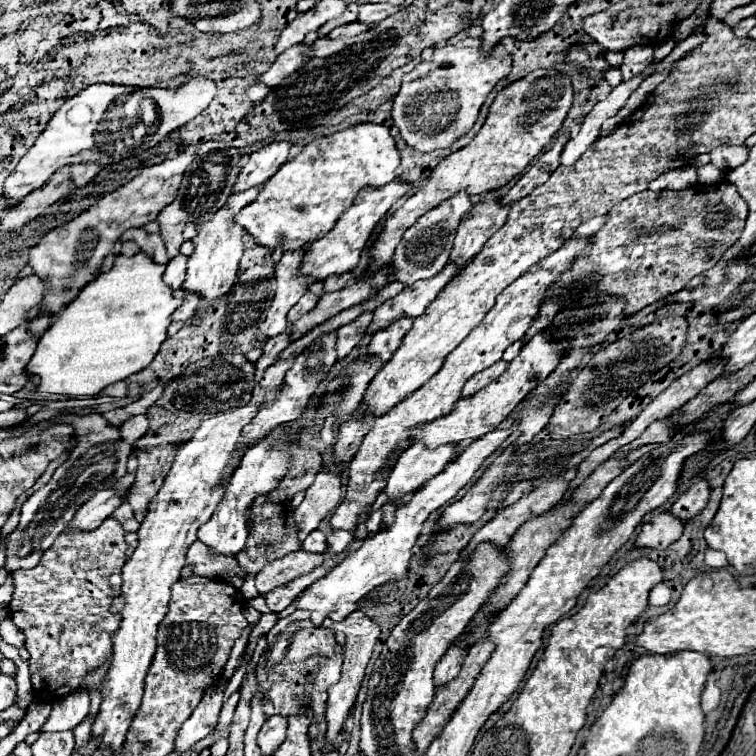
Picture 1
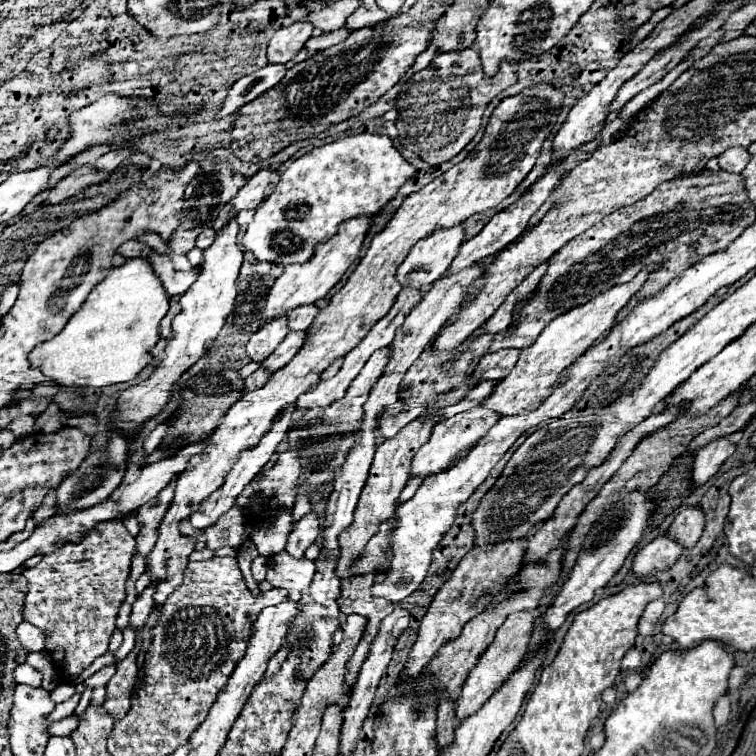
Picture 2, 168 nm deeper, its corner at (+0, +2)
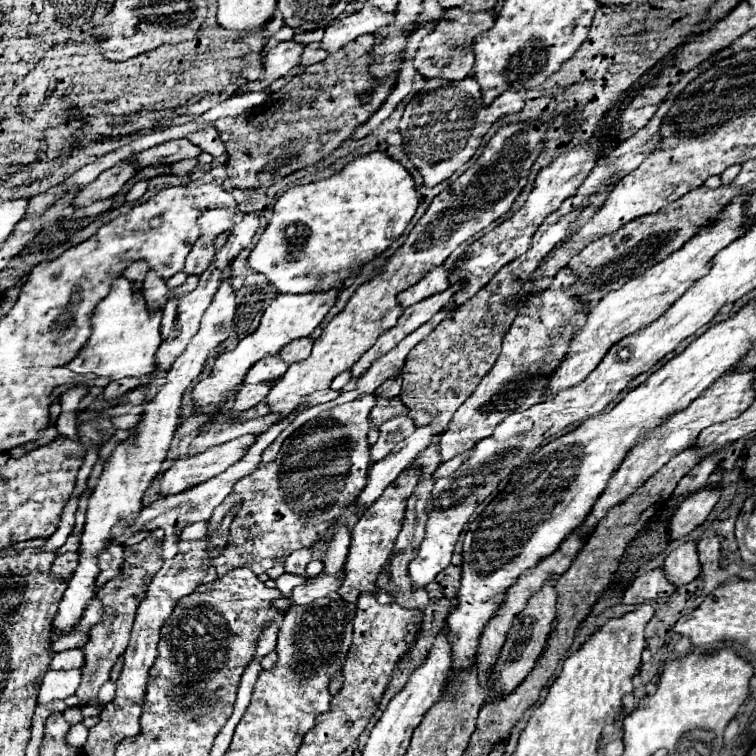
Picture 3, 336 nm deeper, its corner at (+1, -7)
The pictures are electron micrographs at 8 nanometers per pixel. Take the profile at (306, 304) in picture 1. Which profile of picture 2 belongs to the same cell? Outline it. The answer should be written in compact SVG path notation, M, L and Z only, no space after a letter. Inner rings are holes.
M303 305L289 313L289 331L305 331L317 317L319 309L315 305Z

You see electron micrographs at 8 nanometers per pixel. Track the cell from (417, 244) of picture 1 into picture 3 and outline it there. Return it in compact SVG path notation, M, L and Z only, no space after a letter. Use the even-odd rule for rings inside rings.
M444 264L432 266L428 272L422 274L422 278L414 286L400 292L398 302L402 304L402 308L406 308L432 296L432 292L442 292L444 288L448 288L448 284L450 284L450 270L444 268Z

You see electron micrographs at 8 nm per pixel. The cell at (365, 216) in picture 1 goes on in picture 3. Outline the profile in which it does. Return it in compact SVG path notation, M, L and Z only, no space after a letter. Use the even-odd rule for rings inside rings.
M330 288L328 292L316 292L316 294L314 292L310 292L310 294L278 294L266 308L266 312L260 320L260 326L250 336L242 338L234 350L220 354L212 368L212 374L194 386L192 398L196 402L196 410L208 412L208 406L220 402L224 394L228 394L234 386L238 386L244 380L248 368L262 356L276 354L284 344L288 344L294 338L310 336L314 332L314 328L324 320L328 310L334 306L338 292L340 292L340 288Z

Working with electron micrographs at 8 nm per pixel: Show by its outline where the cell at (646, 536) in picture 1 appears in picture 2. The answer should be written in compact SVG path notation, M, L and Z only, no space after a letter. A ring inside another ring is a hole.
M659 535L655 541L645 545L633 561L633 573L639 577L653 577L659 571L671 569L677 559L681 557L683 549L677 541L669 539L667 535Z

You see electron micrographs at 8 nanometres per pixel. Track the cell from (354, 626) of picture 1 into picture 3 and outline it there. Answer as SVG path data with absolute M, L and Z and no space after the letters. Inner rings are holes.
M414 466L404 468L400 472L400 476L392 484L388 484L388 488L382 492L382 496L376 502L372 502L372 506L368 506L366 512L358 518L358 522L352 530L352 544L350 544L346 568L344 568L344 582L338 590L338 594L342 596L344 602L356 604L360 594L370 592L380 604L384 604L384 606L392 604L392 598L388 596L388 592L378 586L378 576L384 572L384 566L390 560L392 546L394 546L396 536L402 528L402 520L404 520L404 512L406 512L406 500L414 492L418 476L420 476L418 468L414 468Z

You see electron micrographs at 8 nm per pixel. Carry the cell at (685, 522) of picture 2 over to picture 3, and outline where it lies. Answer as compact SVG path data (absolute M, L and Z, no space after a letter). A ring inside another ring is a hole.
M688 540L688 542L680 544L676 550L672 550L666 556L664 572L674 586L682 586L682 584L692 582L700 574L700 560L698 560L696 542Z

